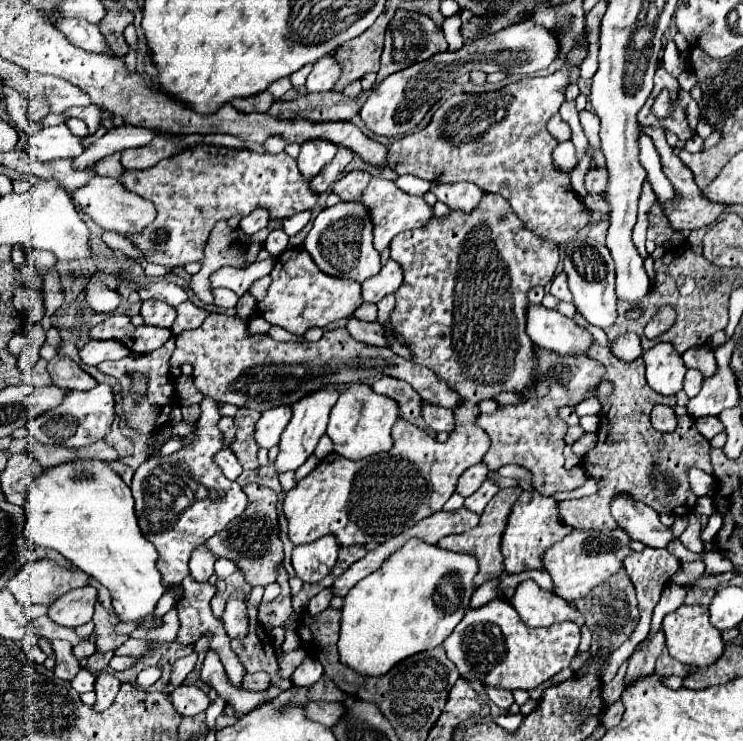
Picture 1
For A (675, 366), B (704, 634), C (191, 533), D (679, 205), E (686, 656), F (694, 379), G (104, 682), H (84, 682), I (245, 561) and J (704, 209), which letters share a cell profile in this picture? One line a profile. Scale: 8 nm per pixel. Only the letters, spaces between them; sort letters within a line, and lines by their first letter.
A
B E
C
D J
F
G
H
I

